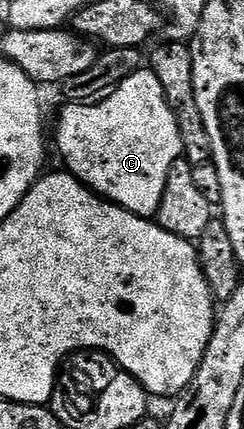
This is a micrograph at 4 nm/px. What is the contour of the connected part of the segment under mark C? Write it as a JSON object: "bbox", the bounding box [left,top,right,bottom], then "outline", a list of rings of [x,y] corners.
{"bbox":[56,70,184,217],"outline":[[[141,70],[130,74],[130,78],[108,96],[95,102],[68,102],[63,106],[56,120],[56,148],[64,159],[63,167],[108,203],[136,216],[155,217],[162,202],[162,190],[166,190],[170,166],[181,159],[184,150],[178,122],[166,102],[162,82],[158,82],[152,71]]]}

